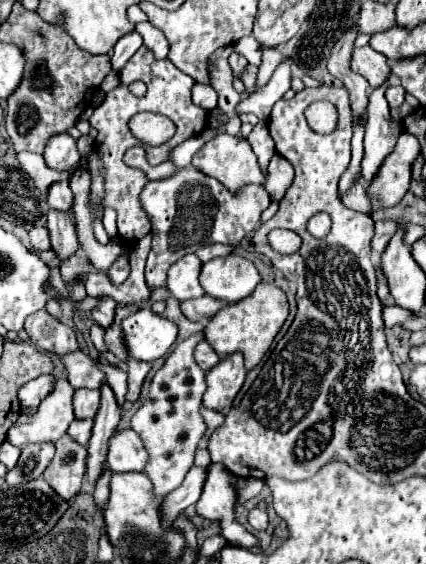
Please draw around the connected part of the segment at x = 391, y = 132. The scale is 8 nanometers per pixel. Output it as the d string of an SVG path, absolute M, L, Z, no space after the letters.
M384 82L384 86L372 90L368 96L368 112L364 124L366 128L364 160L362 160L362 178L366 180L366 184L374 178L382 160L392 152L398 136L402 134L402 124L392 120L388 102L384 98L388 86L390 82Z

